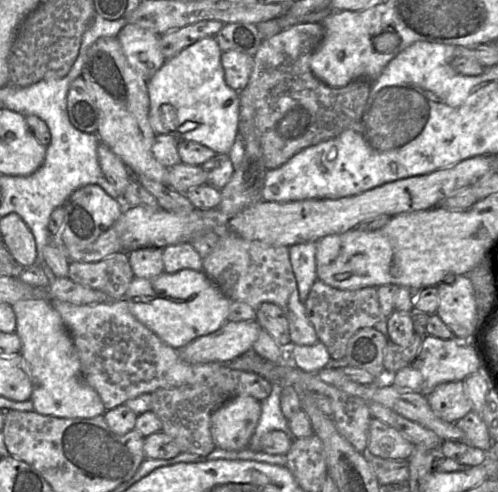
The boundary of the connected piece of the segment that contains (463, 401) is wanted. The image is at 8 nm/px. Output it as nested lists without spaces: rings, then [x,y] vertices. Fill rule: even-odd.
[[[464,381],[440,384],[426,398],[433,412],[447,422],[455,423],[472,411]]]

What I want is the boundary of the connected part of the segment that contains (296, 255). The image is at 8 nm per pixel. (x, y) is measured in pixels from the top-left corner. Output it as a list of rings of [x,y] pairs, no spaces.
[[[316,242],[298,243],[290,246],[289,257],[297,282],[299,299],[304,303],[312,285],[317,280]]]

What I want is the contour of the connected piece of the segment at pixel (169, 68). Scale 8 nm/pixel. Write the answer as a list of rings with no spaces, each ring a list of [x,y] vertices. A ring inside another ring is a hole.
[[[215,36],[200,39],[166,60],[161,68],[147,81],[150,100],[149,123],[156,135],[170,135],[179,141],[200,143],[216,154],[229,154],[238,135],[239,92],[225,82],[220,49]]]

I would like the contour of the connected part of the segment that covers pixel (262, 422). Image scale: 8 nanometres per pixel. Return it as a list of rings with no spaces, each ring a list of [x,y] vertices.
[[[277,383],[271,384],[271,394],[265,400],[261,401],[261,416],[248,445],[248,449],[254,452],[261,452],[261,438],[269,431],[282,431],[287,435],[291,435],[288,420],[284,417],[280,406],[283,385]]]

